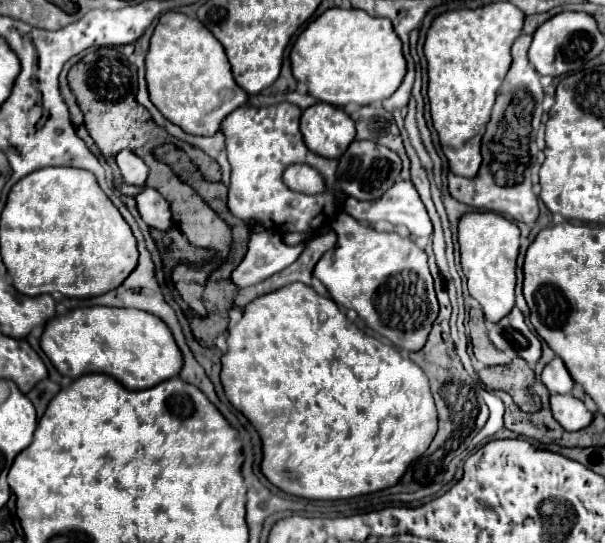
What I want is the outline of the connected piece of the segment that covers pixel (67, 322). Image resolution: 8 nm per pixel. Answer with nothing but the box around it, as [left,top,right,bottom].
[40,308,184,390]

